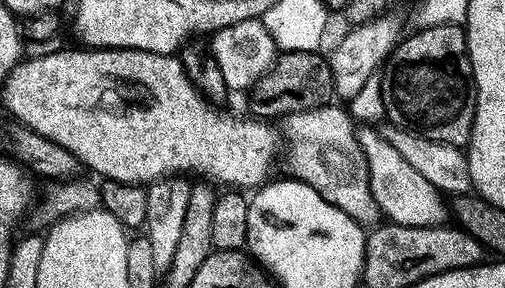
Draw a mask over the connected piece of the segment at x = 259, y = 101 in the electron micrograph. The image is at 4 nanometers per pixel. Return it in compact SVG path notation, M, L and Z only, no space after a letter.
M320 51L281 52L270 71L266 71L266 75L262 75L247 94L251 116L256 119L283 119L290 113L310 111L329 104L334 97L332 67L329 58L322 54Z

